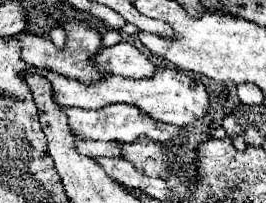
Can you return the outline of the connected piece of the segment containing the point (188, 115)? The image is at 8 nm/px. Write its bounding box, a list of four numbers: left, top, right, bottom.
[20,69,208,127]

